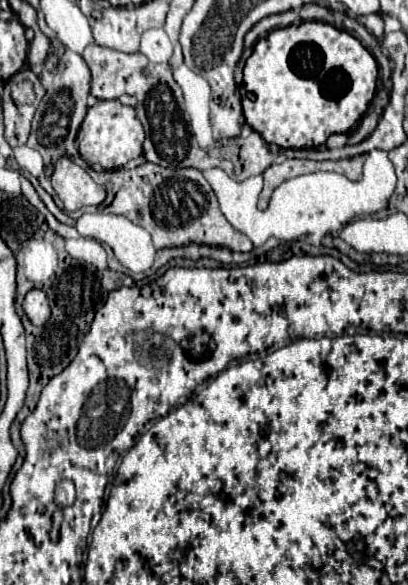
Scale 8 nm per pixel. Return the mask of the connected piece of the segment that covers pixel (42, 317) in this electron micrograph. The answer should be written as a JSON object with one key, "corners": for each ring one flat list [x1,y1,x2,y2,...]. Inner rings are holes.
{"corners":[[40,289,28,291,22,307,24,307,24,313,28,315,32,325,44,326,51,317,49,300,46,299,44,291,40,291]]}

